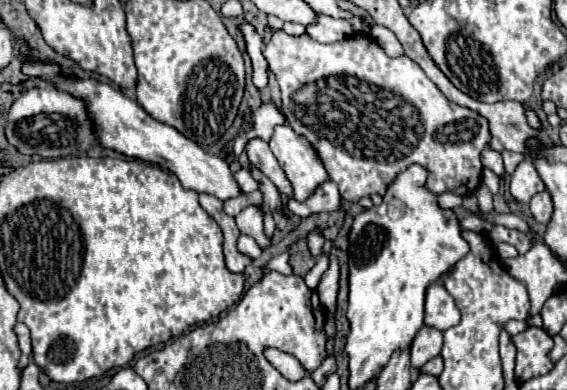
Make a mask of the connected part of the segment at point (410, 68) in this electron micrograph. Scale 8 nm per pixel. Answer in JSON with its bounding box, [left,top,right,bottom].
[264,30,492,202]

